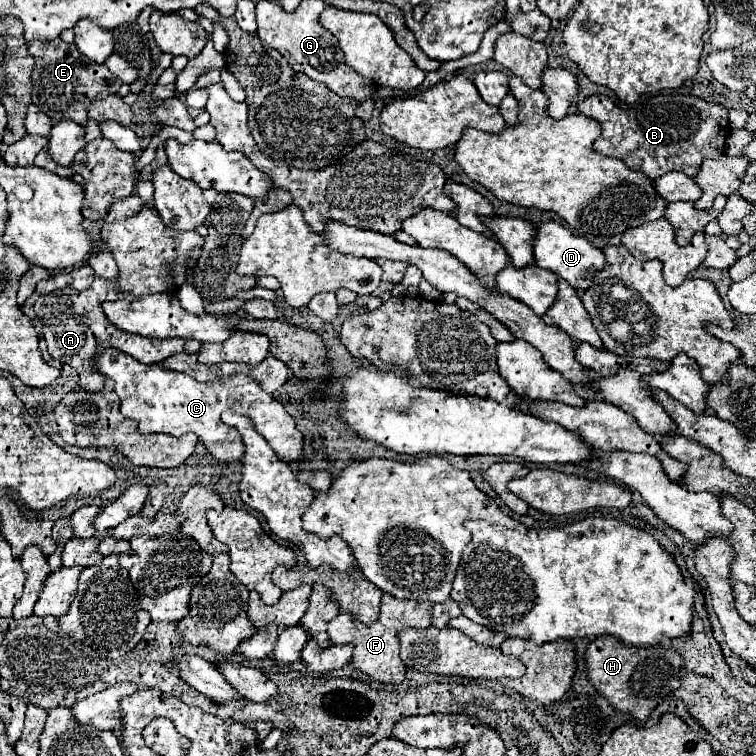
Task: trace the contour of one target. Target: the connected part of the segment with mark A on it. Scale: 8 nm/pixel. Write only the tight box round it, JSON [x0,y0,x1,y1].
[33,293,105,391]

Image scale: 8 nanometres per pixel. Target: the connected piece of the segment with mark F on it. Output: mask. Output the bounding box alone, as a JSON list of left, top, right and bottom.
[329,593,433,683]

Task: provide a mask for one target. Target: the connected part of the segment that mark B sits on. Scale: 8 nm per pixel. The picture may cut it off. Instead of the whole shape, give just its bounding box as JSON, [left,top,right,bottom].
[577,85,731,179]

